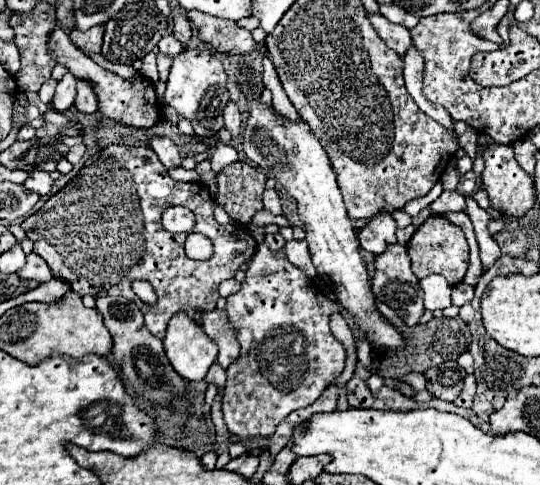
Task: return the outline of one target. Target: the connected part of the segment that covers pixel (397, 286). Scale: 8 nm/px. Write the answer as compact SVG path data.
M396 243L394 247L388 247L386 253L376 257L376 273L372 279L372 293L376 295L378 301L386 303L394 311L404 311L406 325L410 325L410 327L418 325L418 319L424 315L424 299L422 299L420 281L414 277L412 269L410 269L410 257L408 257L406 245Z

